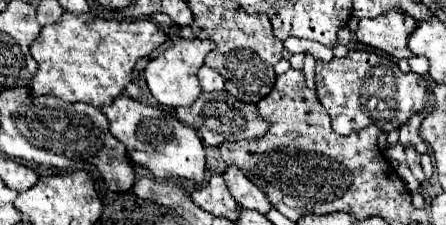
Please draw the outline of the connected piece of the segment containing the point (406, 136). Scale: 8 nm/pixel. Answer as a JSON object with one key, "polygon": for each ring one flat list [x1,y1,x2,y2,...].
{"polygon":[[424,112,416,114,414,118,410,118,402,128,400,128,400,144,406,148,406,146,414,146,418,154,426,154,428,152,428,144,418,136,418,128,420,128,420,122,424,120]]}

